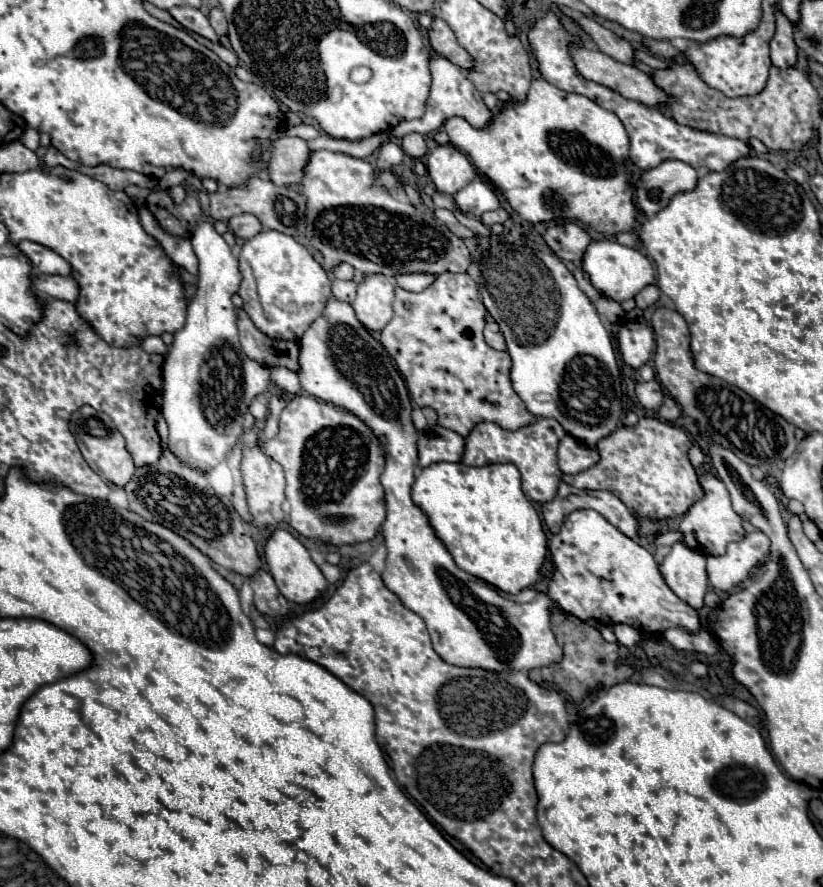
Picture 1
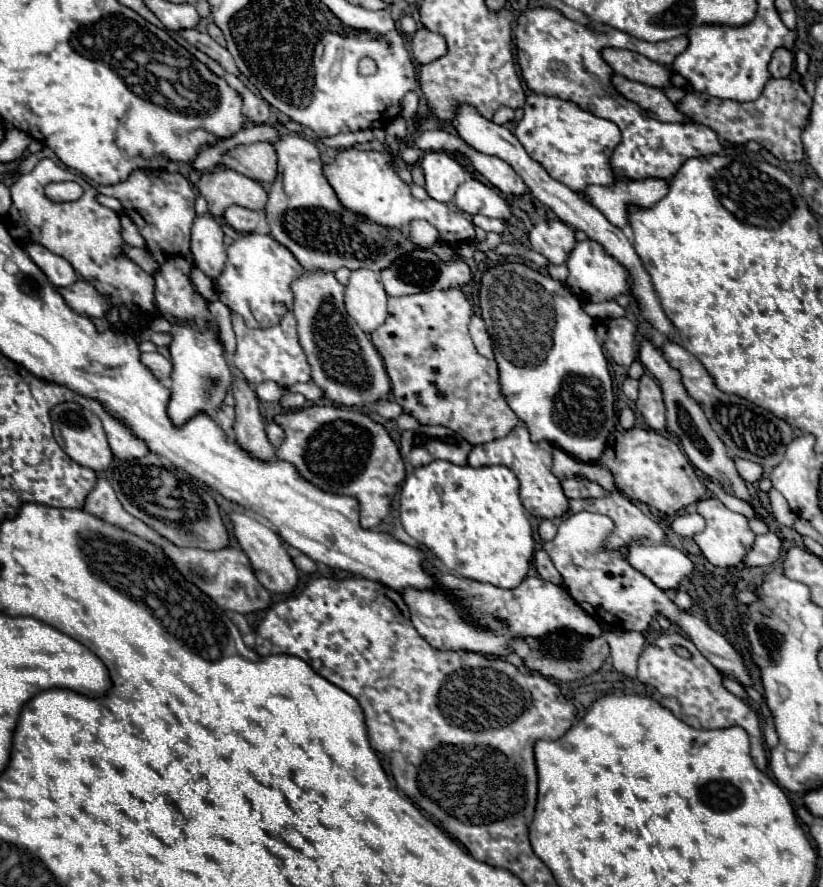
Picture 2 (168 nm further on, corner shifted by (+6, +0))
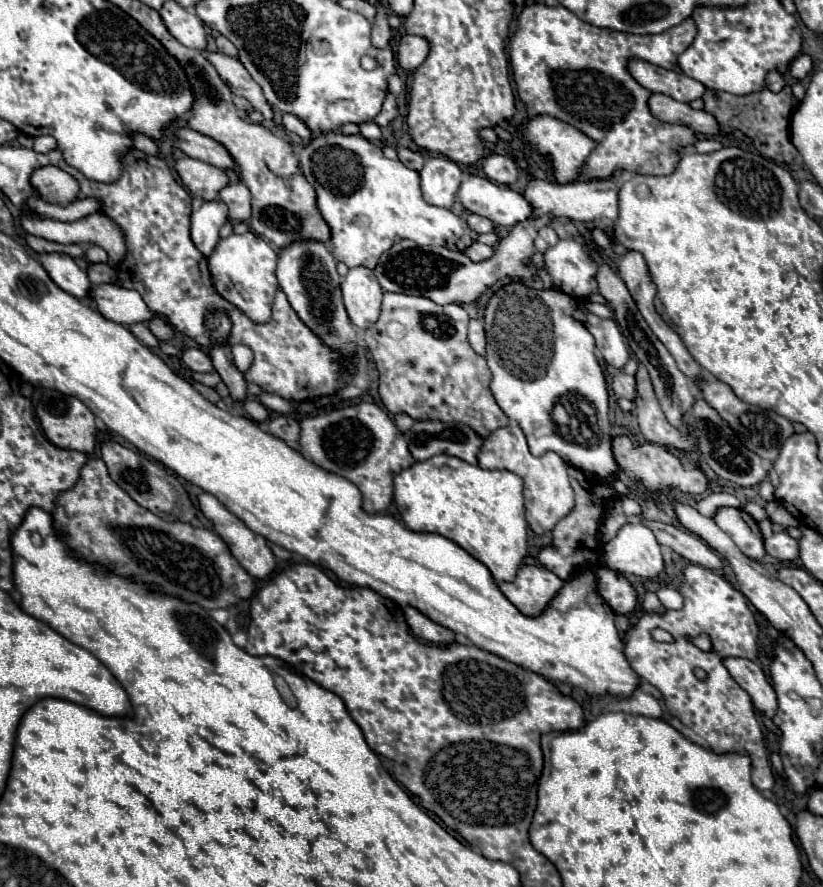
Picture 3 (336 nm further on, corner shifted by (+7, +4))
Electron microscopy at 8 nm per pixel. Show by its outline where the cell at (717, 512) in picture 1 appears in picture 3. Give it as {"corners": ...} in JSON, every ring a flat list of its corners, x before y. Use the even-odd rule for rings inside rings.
{"corners":[[722,507,714,515,714,521,738,545,738,549,744,555,748,555,754,561,764,559,766,551,764,551,762,533,758,529,758,523,746,511,732,509,732,507]]}

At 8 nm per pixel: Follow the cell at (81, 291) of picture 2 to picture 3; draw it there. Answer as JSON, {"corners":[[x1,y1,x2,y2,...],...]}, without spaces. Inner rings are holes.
{"corners":[[96,285,90,297,96,299,96,307,106,319,120,325,146,323,154,317,142,301,140,293,132,289,124,289,118,285]]}

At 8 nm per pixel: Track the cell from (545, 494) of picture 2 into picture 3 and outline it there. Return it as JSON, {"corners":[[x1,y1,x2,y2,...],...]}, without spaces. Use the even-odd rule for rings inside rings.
{"corners":[[510,421,508,427,496,429,490,433,480,449,478,463,482,469,506,469,524,479,524,499,526,499,526,521,536,535,546,535,554,529,554,525,566,517,574,507,574,491,570,487,570,479,566,473,566,463,556,453,546,453,542,457,534,457,528,451,522,429,516,421]]}

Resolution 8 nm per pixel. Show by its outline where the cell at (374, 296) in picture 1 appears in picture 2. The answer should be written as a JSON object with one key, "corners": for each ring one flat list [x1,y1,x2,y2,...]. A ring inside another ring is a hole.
{"corners":[[371,269,351,271,345,287,345,309,365,333,371,333,387,319,387,293,379,273]]}

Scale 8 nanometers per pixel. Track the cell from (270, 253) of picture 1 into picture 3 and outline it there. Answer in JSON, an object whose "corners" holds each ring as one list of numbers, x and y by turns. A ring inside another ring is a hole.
{"corners":[[248,231,244,235,232,233,226,239,220,239,212,255,208,257,208,267,216,291,244,311,252,321,266,323,272,317,272,303,278,289,276,281,276,257,278,253,256,233]]}

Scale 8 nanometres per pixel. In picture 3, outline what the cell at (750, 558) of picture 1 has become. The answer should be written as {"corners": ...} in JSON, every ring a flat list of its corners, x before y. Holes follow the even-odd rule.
{"corners":[[774,533,770,539,764,541,766,545,766,553,772,555,774,559,780,559,780,561,794,561,800,553,800,547,798,547,798,539,792,539,788,533]]}

